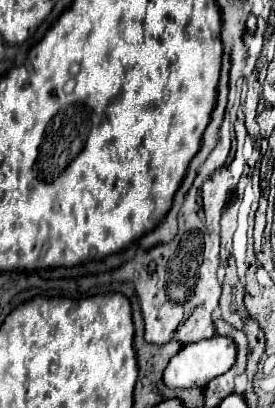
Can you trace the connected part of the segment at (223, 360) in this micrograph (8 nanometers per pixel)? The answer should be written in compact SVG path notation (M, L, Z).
M214 336L210 340L202 340L196 344L186 344L180 348L180 352L170 360L170 364L164 370L164 384L168 388L204 388L210 380L216 376L226 374L236 362L236 344L230 338Z

